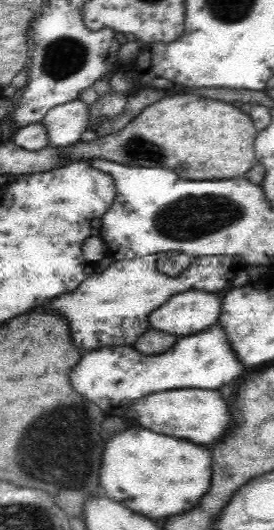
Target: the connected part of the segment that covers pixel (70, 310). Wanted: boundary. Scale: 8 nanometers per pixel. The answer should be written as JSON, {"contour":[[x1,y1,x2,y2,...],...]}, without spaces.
{"contour":[[157,255,117,261,105,271,89,275,79,285,79,289,47,301,43,305,43,311,55,311,61,313,63,319,69,319,71,337,75,345,83,347,83,351,97,351,105,345,135,345,135,341,151,329,149,315,171,297,187,291,207,291,223,295,231,287,233,277,239,271,241,265,237,257,197,257,177,277,169,277,157,271]]}

